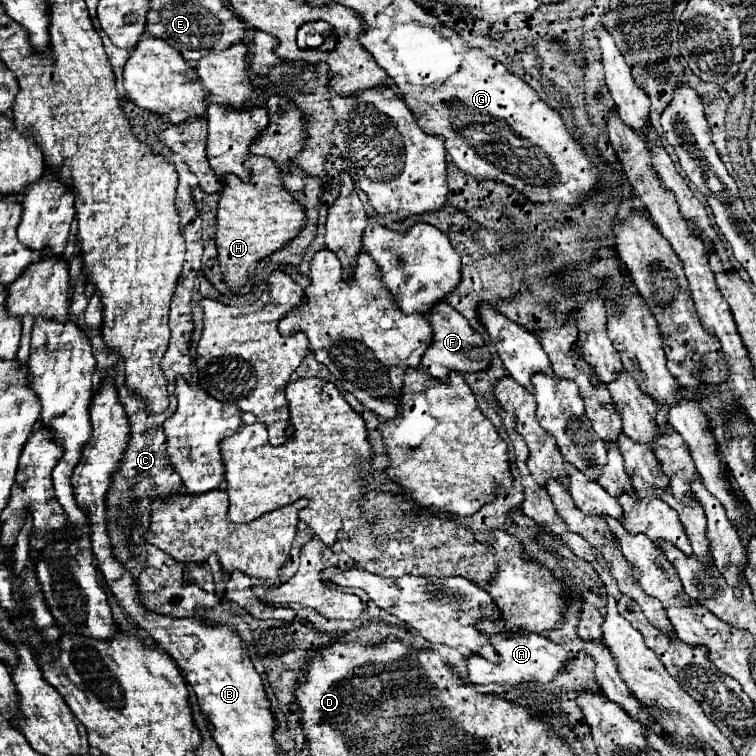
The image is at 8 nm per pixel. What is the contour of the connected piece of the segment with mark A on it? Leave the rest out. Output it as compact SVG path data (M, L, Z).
M500 632L500 634L492 634L490 636L492 646L496 648L498 654L498 662L488 662L482 656L468 656L466 664L468 664L468 678L474 684L518 684L518 682L548 682L552 680L558 670L564 666L568 654L562 646L554 644L552 640L544 638L542 634L526 634L526 632Z

